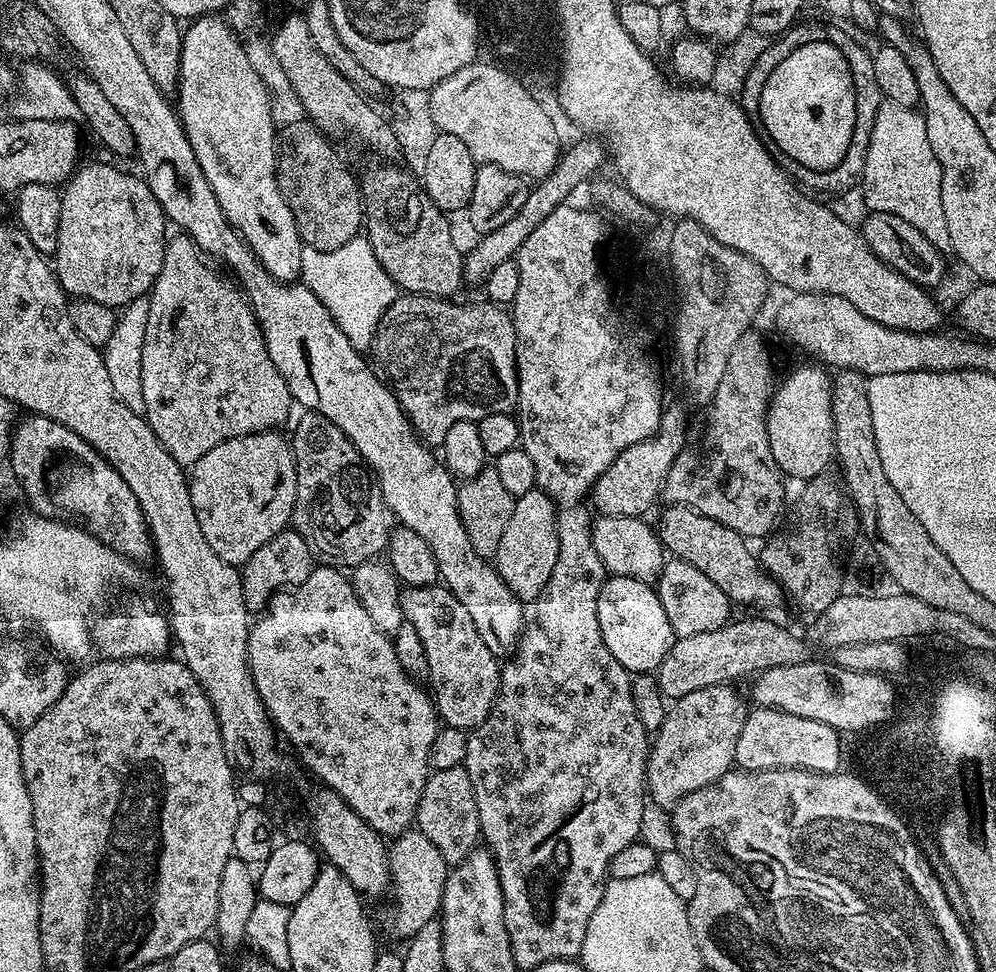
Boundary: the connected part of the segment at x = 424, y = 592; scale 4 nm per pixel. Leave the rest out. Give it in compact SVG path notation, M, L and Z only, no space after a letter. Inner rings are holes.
M405 587L400 594L400 605L405 621L412 623L414 629L418 630L422 647L426 650L428 680L432 684L430 692L441 721L450 728L472 731L486 720L493 702L499 696L499 659L478 634L466 606L448 588Z

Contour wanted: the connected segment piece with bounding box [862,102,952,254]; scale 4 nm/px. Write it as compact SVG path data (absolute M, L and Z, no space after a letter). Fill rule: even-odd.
M884 102L878 110L871 135L869 154L866 156L865 172L862 181L864 200L874 212L885 212L910 222L914 230L922 230L938 251L948 254L952 252L950 229L946 226L946 214L942 210L942 166L938 158L934 158L934 150L930 150L930 138L926 138L926 122L916 108L907 108L897 104Z

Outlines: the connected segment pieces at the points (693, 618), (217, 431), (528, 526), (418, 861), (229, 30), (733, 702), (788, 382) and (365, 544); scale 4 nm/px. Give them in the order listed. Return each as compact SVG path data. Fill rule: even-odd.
M669 559L665 563L660 579L654 585L658 598L662 602L662 610L666 610L666 618L670 618L670 626L677 637L690 634L706 634L706 630L718 630L729 623L734 605L728 596L698 570L698 566L690 566L685 560Z
M176 234L176 237L169 239L164 245L164 257L162 258L162 270L156 275L156 281L152 283L152 290L148 296L150 310L146 318L146 338L142 342L142 402L144 403L142 415L154 430L158 442L166 446L168 453L172 455L181 466L191 466L202 458L214 446L226 442L230 438L238 438L255 432L271 432L279 429L279 424L288 420L288 415L294 409L294 401L290 394L290 386L286 386L286 380L270 362L270 354L266 350L264 335L260 329L260 323L252 313L252 305L249 304L247 296L240 291L239 287L231 279L219 276L217 269L202 255L196 243L189 236Z
M540 488L515 497L516 505L510 514L510 523L498 542L498 554L494 558L496 573L510 586L510 590L522 602L535 602L546 590L554 562L558 562L558 529L556 528L555 503Z
M418 830L401 832L391 841L388 850L390 866L390 897L392 896L392 917L388 920L388 928L396 936L411 938L426 926L426 922L437 919L440 903L444 897L444 887L450 866L438 854L434 842L426 838Z
M216 14L197 16L183 29L180 41L180 77L176 79L174 93L174 108L179 115L180 125L184 128L186 138L190 146L194 146L194 154L198 158L198 166L202 166L202 174L206 174L206 182L210 182L210 190L214 190L214 198L218 198L218 206L222 206L222 214L230 222L233 230L248 243L248 248L258 258L262 265L275 280L296 282L300 280L300 267L302 266L302 250L305 245L300 243L298 226L294 222L294 214L288 205L288 199L282 194L282 190L276 181L276 153L278 151L278 127L271 118L271 98L268 88L263 84L262 78L254 72L247 58L247 50L242 40L228 21Z
M719 684L718 686L706 686L702 690L693 690L691 694L679 697L675 701L674 706L671 705L667 709L665 714L665 721L662 722L662 726L654 733L654 739L650 744L650 751L648 753L648 775L646 777L646 792L656 804L668 804L667 806L675 806L679 800L686 794L694 794L694 790L702 790L706 786L713 784L715 780L721 780L727 772L733 771L735 765L735 746L738 743L738 738L742 734L742 728L744 727L747 716L750 711L750 704L747 699L745 701L738 693L735 692L735 687L727 684Z
M796 368L788 377L779 381L778 387L772 397L772 405L768 408L768 441L770 442L770 450L772 451L772 461L778 465L781 473L785 477L800 480L799 482L807 482L817 479L821 475L820 472L828 463L833 463L834 453L836 450L836 434L834 432L834 418L832 417L832 380L823 372L825 369L820 368Z
M305 411L303 415L292 436L290 435L292 453L296 459L296 497L290 524L305 539L312 559L324 566L351 570L360 564L368 563L369 560L377 559L387 549L394 527L394 517L390 506L386 506L382 498L382 490L376 483L375 475L368 472L364 474L358 470L345 476L350 470L349 465L356 460L352 440L342 434L342 430L338 430L338 426L330 422L330 418L309 411Z

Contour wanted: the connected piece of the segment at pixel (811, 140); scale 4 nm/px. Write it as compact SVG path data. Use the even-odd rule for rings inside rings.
M827 39L798 44L794 54L786 54L786 58L778 62L774 74L770 74L770 78L766 78L766 86L762 86L760 120L766 131L778 144L781 153L789 156L787 159L791 163L800 163L810 170L830 171L838 167L850 146L854 118L854 86L848 59L836 49L835 43Z

